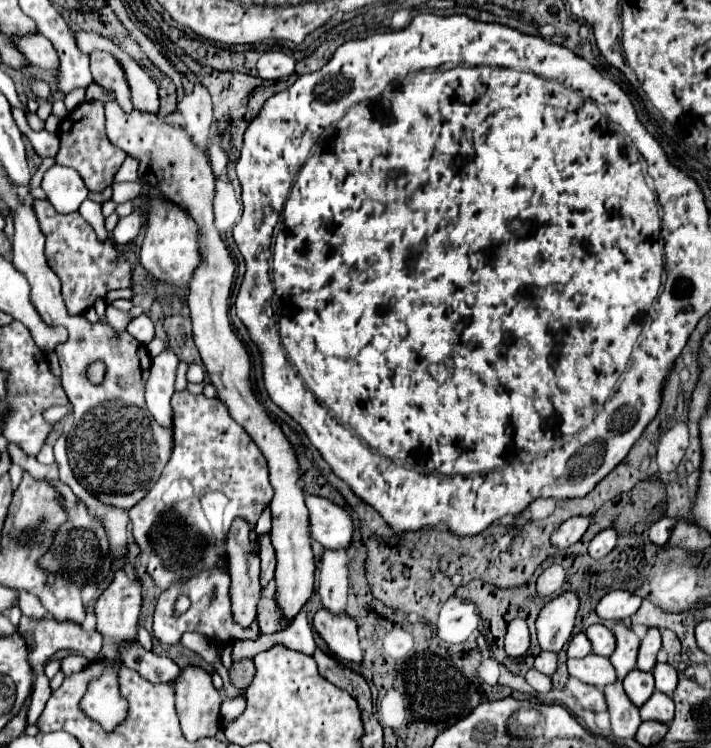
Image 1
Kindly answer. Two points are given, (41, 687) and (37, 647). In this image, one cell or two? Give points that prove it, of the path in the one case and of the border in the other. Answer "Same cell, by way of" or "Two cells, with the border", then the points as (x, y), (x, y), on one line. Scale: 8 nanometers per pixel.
Two cells, with the border (34, 681), (37, 679), (37, 670), (42, 669)

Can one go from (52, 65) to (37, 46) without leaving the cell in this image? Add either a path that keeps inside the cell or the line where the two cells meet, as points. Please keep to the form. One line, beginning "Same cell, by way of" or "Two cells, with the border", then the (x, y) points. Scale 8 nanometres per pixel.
Same cell, by way of (43, 56)

